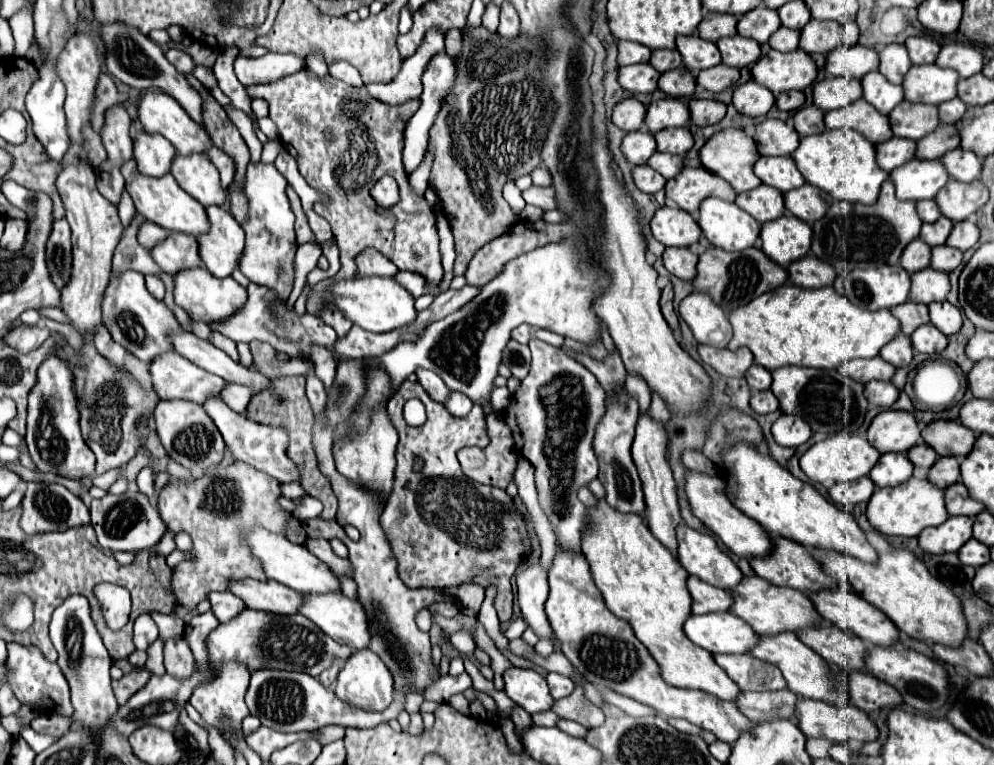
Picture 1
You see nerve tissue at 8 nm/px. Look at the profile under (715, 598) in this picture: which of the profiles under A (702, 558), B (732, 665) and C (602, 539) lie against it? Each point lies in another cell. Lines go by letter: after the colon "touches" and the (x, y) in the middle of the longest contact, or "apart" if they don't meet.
A: touches (709, 584)
B: apart
C: touches (690, 594)

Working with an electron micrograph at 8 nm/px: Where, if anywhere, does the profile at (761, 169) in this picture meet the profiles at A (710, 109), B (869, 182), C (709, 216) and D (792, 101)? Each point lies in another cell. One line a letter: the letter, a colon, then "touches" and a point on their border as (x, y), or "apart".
A: apart
B: touches (798, 169)
C: apart
D: apart

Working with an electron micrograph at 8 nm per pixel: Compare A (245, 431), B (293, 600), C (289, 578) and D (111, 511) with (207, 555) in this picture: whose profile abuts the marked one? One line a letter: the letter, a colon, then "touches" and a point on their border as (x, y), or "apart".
A: touches (259, 470)
B: touches (247, 578)
C: touches (252, 551)
D: touches (162, 517)

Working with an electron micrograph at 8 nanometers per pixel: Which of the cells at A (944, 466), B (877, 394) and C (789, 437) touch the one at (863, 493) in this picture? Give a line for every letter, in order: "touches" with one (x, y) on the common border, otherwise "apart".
A: apart
B: apart
C: apart

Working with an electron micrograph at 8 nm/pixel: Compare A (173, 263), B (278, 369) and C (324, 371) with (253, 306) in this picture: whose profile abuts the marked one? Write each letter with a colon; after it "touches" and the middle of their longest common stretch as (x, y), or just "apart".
A: apart
B: touches (265, 342)
C: touches (327, 349)

